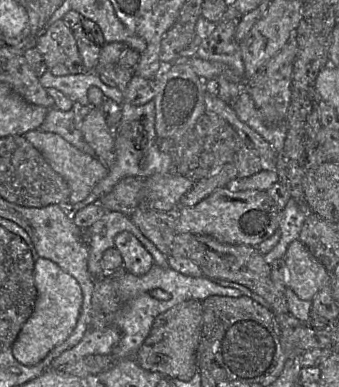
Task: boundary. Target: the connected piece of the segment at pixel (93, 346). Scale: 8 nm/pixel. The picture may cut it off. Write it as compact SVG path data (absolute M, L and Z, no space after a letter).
M115 327L89 329L76 346L53 360L47 371L59 369L63 365L76 362L89 355L111 354L120 337L121 332Z

